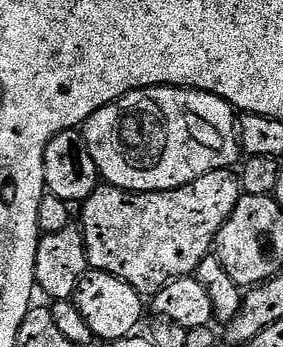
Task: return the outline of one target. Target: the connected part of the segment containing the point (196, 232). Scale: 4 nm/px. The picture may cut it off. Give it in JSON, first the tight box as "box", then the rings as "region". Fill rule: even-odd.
{"box":[79,169,242,293],"region":[[[229,169],[207,173],[173,191],[134,194],[108,185],[98,185],[80,208],[79,226],[85,239],[86,264],[94,271],[111,273],[127,281],[127,285],[136,291],[156,293],[166,283],[194,274],[200,262],[214,250],[219,229],[227,217],[231,217],[242,194],[240,178]]]}

